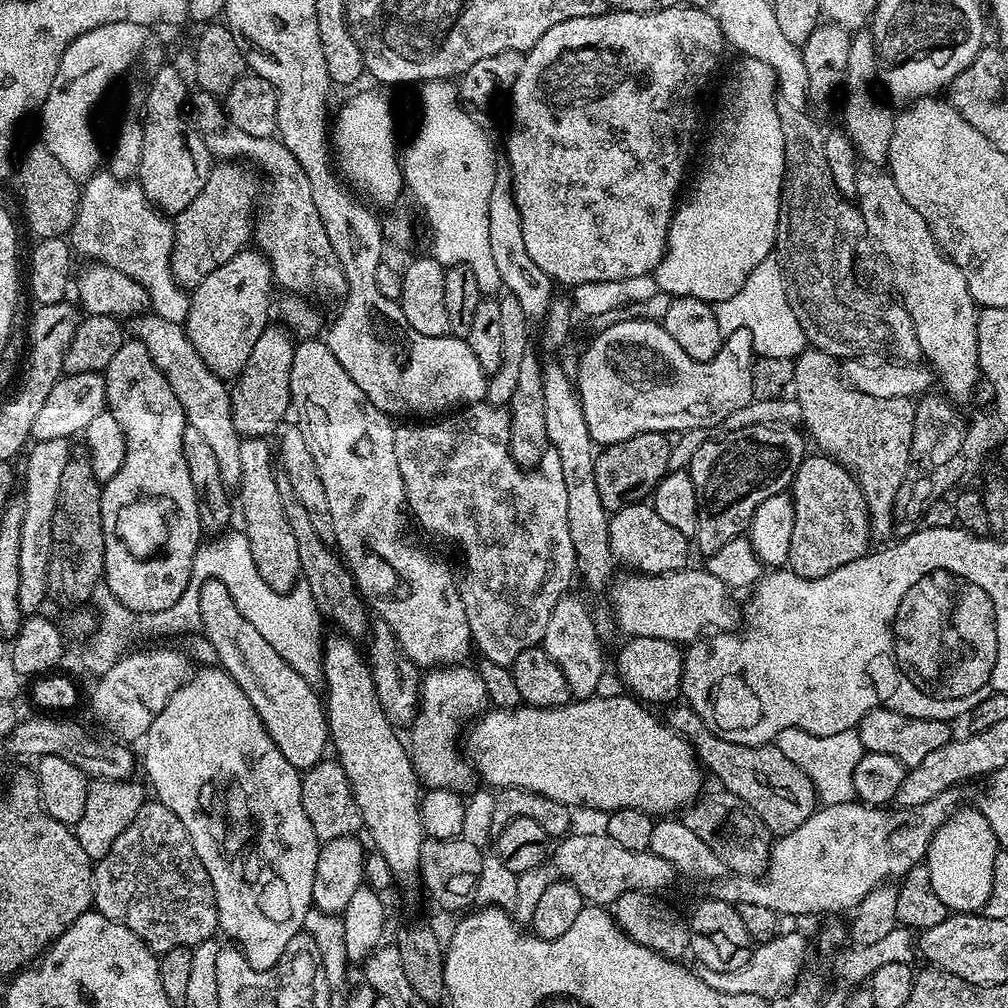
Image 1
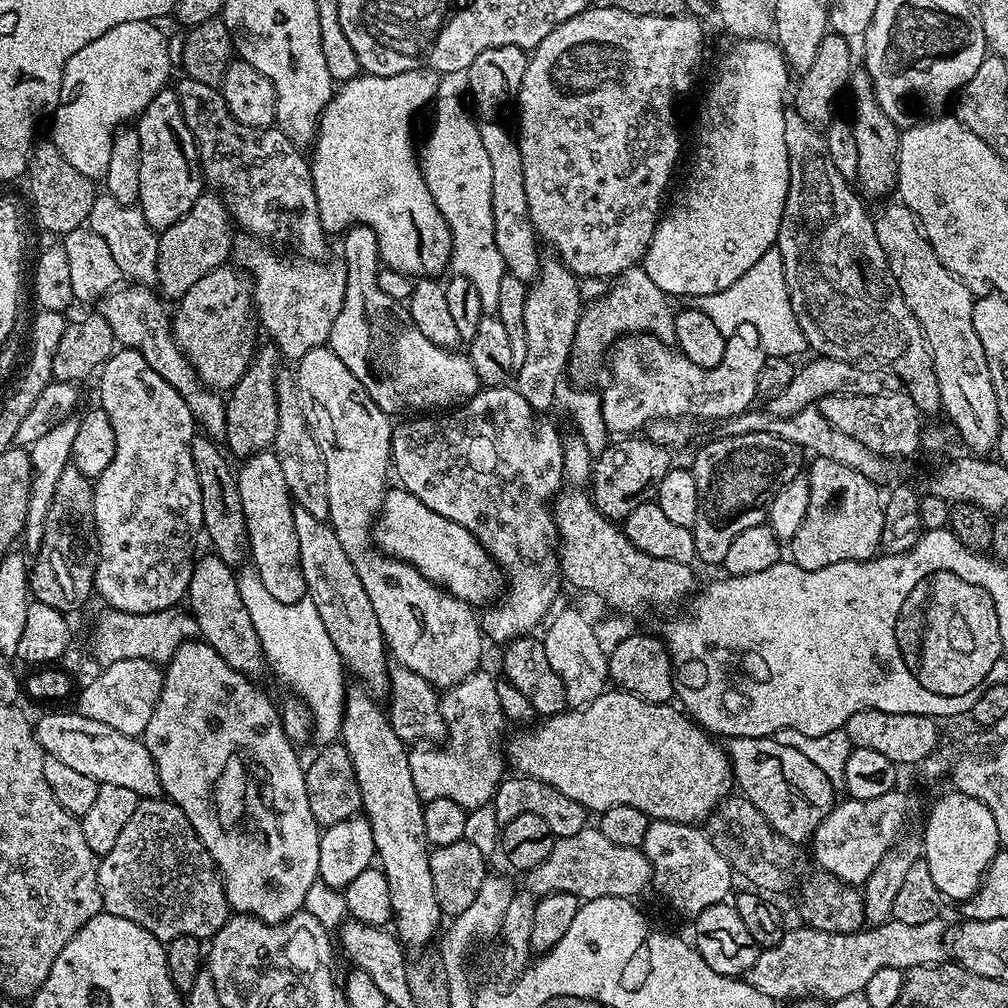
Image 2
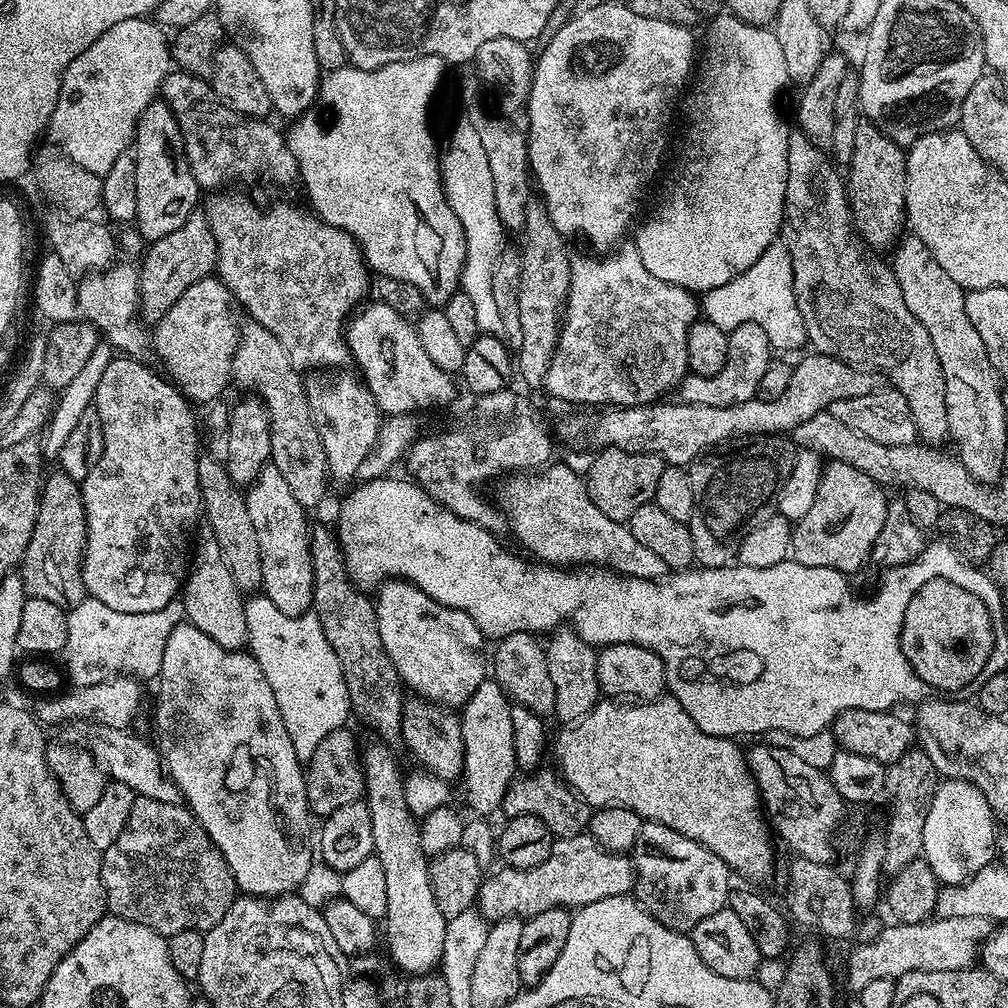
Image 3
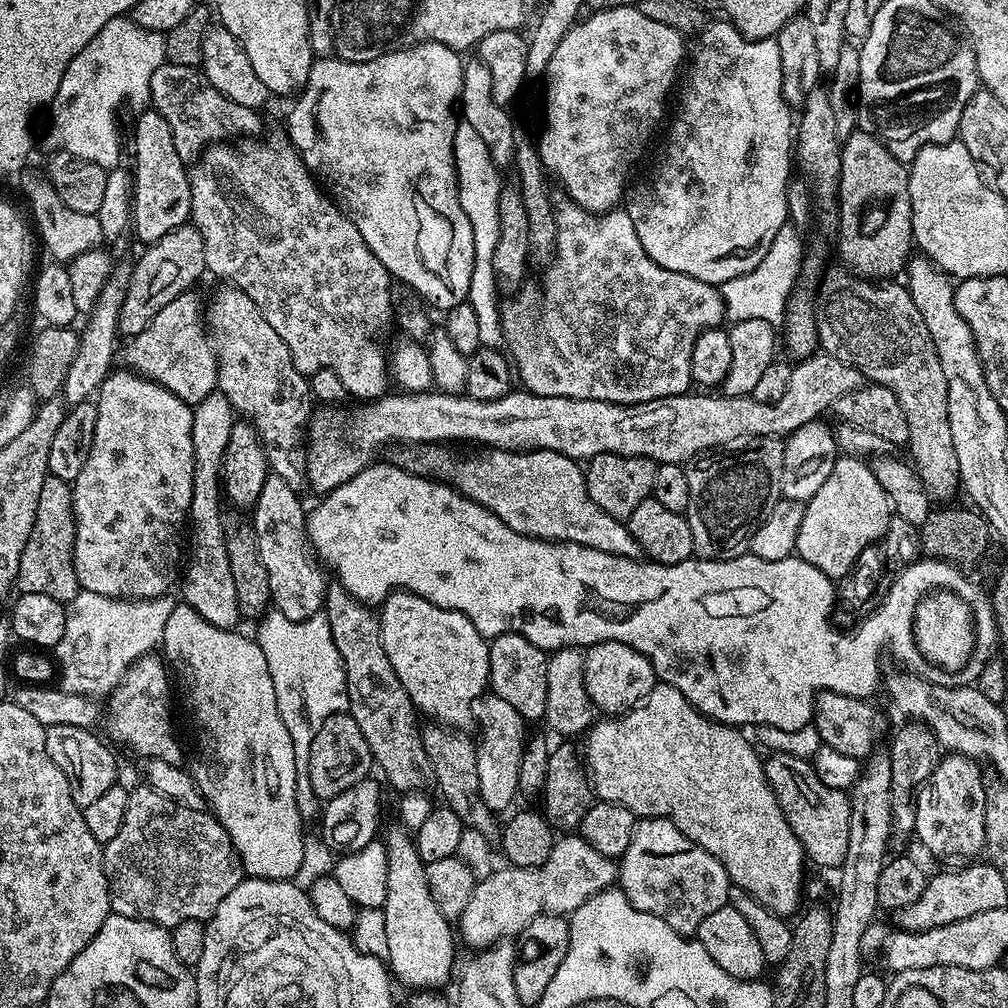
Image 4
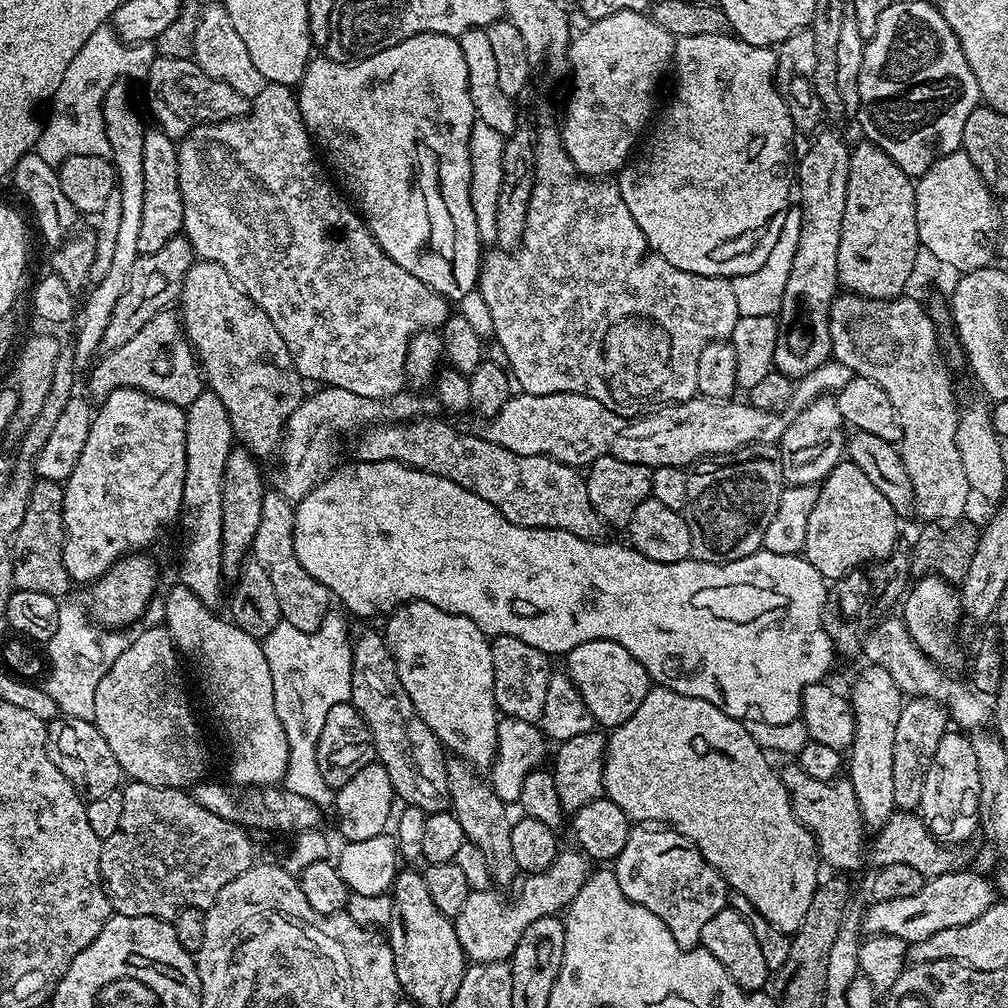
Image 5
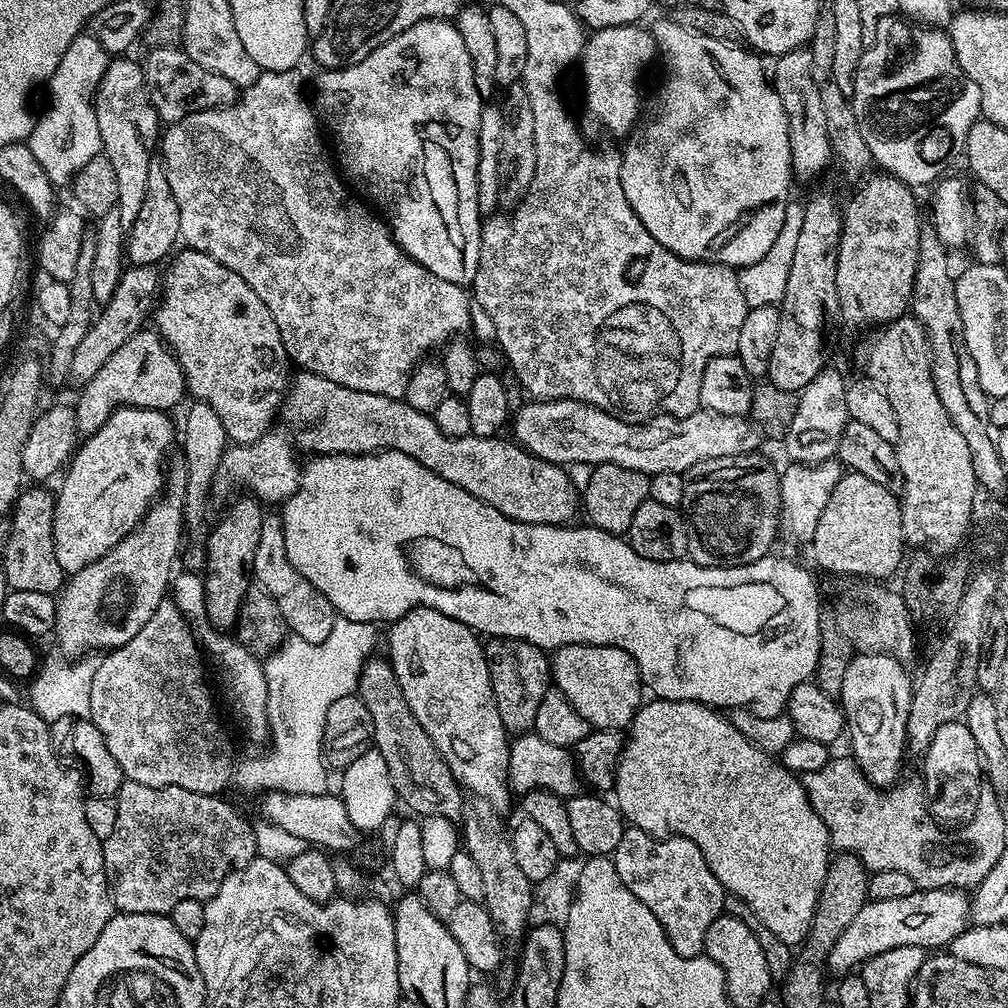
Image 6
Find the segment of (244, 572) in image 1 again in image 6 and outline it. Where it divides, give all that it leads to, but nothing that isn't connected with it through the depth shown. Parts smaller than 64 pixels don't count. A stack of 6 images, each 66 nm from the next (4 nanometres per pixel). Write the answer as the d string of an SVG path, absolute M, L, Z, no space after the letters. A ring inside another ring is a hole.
M337 618L330 638L322 642L306 642L306 638L289 635L271 656L263 661L264 673L268 681L268 736L272 740L272 749L265 756L256 756L244 764L244 777L240 784L257 794L265 790L269 792L286 792L294 794L322 794L328 792L328 772L325 757L322 755L324 743L324 723L326 710L330 710L330 702L343 696L351 696L359 689L362 666L373 655L372 647L376 644L376 624L363 624Z

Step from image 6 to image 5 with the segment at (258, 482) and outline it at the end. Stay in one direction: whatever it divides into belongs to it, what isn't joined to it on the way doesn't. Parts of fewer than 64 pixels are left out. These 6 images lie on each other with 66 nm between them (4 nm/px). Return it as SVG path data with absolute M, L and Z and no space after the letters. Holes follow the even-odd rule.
M332 385L318 389L316 395L301 400L298 409L290 414L284 424L281 436L282 466L274 476L273 487L293 503L299 503L325 476L335 471L338 450L334 442L336 432L346 432L364 423L371 425L385 419L384 408L396 422L407 422L417 418L432 418L437 415L438 405L431 395L413 394L405 390L387 400L371 400L365 396L353 394L350 390ZM416 395L416 396L411 396ZM428 395L428 396L424 396ZM312 396L312 397L311 397ZM372 420L372 421L371 421Z

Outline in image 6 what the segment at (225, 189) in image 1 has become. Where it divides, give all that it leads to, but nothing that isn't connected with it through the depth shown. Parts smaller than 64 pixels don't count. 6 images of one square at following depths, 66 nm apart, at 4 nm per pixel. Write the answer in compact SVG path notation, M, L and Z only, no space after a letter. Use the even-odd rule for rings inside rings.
M137 264L135 266L125 267L122 278L114 290L114 294L103 305L104 308L95 313L90 330L78 342L78 350L74 350L74 362L70 369L71 379L87 382L106 366L106 358L122 346L134 333L141 331L145 327L144 319L153 315L154 309L158 303L158 289L162 284L161 273L151 264Z

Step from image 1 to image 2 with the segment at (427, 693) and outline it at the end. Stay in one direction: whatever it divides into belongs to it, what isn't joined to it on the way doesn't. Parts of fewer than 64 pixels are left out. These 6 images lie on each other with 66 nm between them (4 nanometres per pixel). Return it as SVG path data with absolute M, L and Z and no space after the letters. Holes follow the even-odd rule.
M484 671L472 672L462 682L447 689L439 697L440 714L444 719L446 733L442 743L439 746L416 746L409 751L410 778L413 779L413 788L417 791L421 801L450 798L450 802L458 802L458 806L462 806L466 810L482 808L491 805L496 787L500 785L501 780L505 779L504 764L506 768L506 760L502 755L500 735L504 732L506 721L502 714L502 706L498 702L497 677Z

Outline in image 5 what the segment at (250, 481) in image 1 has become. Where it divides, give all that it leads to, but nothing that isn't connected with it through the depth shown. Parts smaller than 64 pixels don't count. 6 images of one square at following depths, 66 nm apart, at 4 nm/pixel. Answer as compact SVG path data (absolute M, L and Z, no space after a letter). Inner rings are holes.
M277 490L265 491L262 498L262 522L258 522L258 534L254 534L254 542L250 549L255 563L260 564L266 574L270 574L270 582L274 582L274 594L278 594L278 606L283 616L283 623L298 626L298 630L313 632L318 630L330 611L330 594L322 582L310 578L306 570L302 570L302 562L294 554L294 518L296 509L292 501Z

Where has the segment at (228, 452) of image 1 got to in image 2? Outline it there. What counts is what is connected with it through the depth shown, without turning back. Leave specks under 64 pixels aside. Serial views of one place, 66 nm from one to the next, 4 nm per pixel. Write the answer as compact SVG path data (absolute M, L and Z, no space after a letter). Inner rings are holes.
M120 286L109 292L98 304L100 307L98 314L102 318L106 318L106 322L110 324L110 330L114 334L117 345L120 348L138 350L138 354L142 354L142 358L146 358L150 370L162 374L162 378L166 378L166 382L170 382L170 386L174 386L174 390L178 390L178 394L184 399L186 406L190 406L190 414L196 419L197 425L211 439L217 442L223 441L226 434L225 401L197 378L190 362L176 345L176 340L172 336L170 312L160 305L161 297L148 286L124 287Z

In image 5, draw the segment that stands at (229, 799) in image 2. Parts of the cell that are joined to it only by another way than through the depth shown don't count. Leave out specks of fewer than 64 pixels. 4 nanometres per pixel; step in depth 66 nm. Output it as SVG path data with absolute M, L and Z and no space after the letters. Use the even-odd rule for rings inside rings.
M173 583L168 597L162 601L165 610L163 623L172 635L176 651L185 661L193 660L200 667L200 684L204 687L204 696L212 707L214 715L220 719L220 728L232 747L232 780L236 786L276 786L283 781L288 769L288 743L286 730L278 718L274 706L274 678L270 678L270 662L266 662L264 645L259 639L239 628L231 619L223 618L203 602L182 583Z

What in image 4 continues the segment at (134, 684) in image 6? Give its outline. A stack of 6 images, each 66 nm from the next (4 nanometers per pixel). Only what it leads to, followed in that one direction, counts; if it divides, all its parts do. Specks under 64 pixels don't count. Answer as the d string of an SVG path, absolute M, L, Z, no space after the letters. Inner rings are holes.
M156 654L138 658L107 697L106 720L108 716L113 738L136 756L180 764L180 744L172 733L172 696L174 700L174 684L163 659Z

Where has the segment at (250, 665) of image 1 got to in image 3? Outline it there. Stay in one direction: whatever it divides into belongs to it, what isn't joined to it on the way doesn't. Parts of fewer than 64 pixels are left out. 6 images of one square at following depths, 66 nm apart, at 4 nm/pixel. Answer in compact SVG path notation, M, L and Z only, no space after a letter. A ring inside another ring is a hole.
M204 530L198 536L194 540L194 551L182 585L182 607L187 623L198 626L202 634L210 634L210 638L214 638L218 646L243 649L248 642L245 597L230 575L230 566L222 558L222 550L218 550L218 542L211 531Z

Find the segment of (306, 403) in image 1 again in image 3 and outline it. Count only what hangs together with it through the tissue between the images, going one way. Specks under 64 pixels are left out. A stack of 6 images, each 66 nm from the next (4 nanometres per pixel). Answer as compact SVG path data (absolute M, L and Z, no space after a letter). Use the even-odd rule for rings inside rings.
M324 370L319 374L307 377L306 387L308 389L308 409L312 420L320 428L320 441L324 447L324 457L328 463L328 475L333 481L344 480L356 472L356 456L364 456L368 451L375 449L378 444L382 413L377 408L374 398L368 389L355 375L347 376L344 370ZM395 578L379 585L374 603L382 646L401 681L434 704L463 706L486 678L486 640L468 613L442 606L416 584Z

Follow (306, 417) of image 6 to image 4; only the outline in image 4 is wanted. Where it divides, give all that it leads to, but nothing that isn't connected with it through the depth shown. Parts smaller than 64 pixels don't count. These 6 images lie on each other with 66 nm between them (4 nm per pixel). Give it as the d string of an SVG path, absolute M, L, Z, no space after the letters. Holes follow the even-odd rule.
M443 443L400 446L395 449L394 463L416 476L450 482L460 495L489 508L510 530L538 540L554 540L561 544L590 546L615 556L641 555L640 547L628 532L623 520L615 520L606 510L594 506L586 486L586 472L566 454L545 448L532 451L506 452L503 448L481 451L481 456L456 460Z

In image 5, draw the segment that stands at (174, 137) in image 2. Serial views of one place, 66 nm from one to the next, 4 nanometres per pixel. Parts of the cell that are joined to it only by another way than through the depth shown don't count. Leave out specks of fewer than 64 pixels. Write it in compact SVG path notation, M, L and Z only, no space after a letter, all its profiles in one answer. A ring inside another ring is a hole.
M152 126L145 131L142 142L142 167L146 187L142 201L142 226L138 233L138 250L142 256L154 254L154 250L162 250L166 242L181 235L184 227L182 190L178 186L177 147L177 141L166 135L163 128Z

